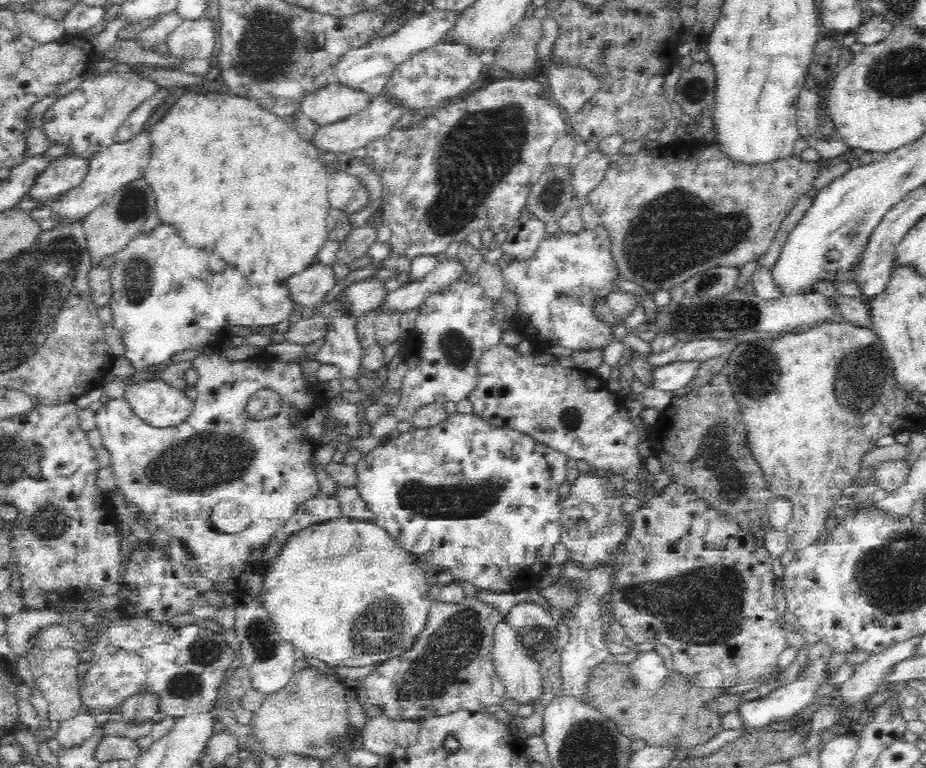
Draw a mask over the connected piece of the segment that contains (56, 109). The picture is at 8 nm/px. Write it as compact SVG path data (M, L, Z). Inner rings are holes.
M138 63L116 64L103 75L95 74L85 78L81 85L62 98L58 98L43 113L42 131L50 142L63 144L69 148L69 153L86 157L91 156L101 148L114 143L118 127L128 118L128 115L160 88L150 77L144 77Z

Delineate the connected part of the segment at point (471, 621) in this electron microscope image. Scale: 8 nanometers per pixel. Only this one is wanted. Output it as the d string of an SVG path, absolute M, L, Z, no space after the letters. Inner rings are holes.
M466 596L458 603L433 601L426 626L412 644L412 648L401 656L386 660L362 680L368 695L367 702L379 706L388 718L397 722L411 720L420 723L433 716L458 711L492 714L502 710L507 696L504 683L496 674L491 650L495 628L503 622L503 618L504 614L491 604L484 604L483 601Z

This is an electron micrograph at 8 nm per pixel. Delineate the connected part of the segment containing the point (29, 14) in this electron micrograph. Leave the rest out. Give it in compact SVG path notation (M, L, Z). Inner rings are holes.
M32 10L16 11L14 16L22 33L40 44L60 40L66 34L62 20L46 17Z

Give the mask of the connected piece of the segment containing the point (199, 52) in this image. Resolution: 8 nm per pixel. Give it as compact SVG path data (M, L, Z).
M206 16L181 20L166 40L168 54L178 58L210 58L216 48L216 22Z

